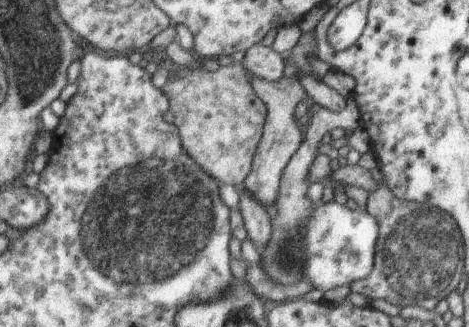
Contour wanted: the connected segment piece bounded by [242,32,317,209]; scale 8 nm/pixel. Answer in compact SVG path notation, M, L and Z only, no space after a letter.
M313 32L301 34L299 44L286 56L284 56L286 69L283 78L278 81L266 81L254 77L251 72L248 74L252 87L256 94L268 106L268 122L264 128L262 142L258 147L258 152L254 155L254 168L251 175L246 179L242 186L260 205L271 209L275 206L278 199L282 174L302 143L301 132L298 129L297 118L295 118L297 108L301 106L302 98L306 97L306 92L302 89L302 83L298 81L299 72L308 73L311 76L311 67L307 62L307 56L312 53L315 57L317 43Z

